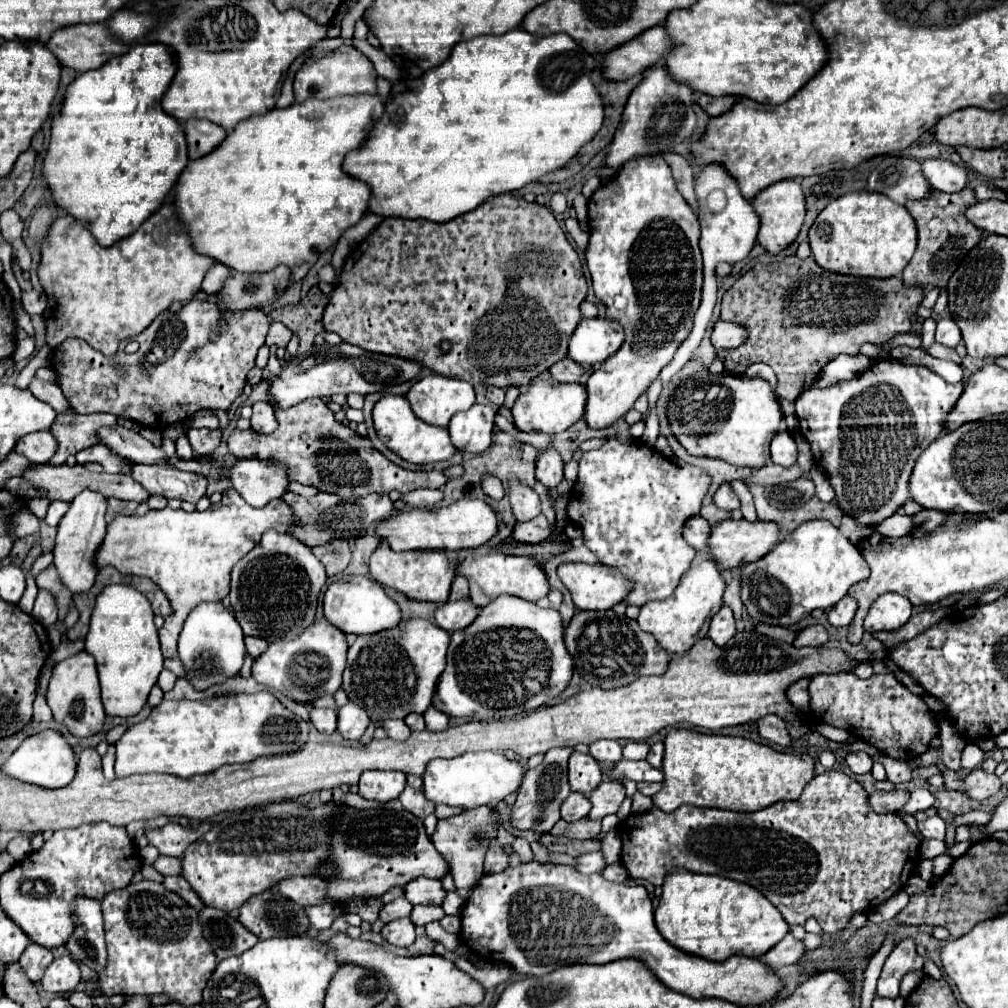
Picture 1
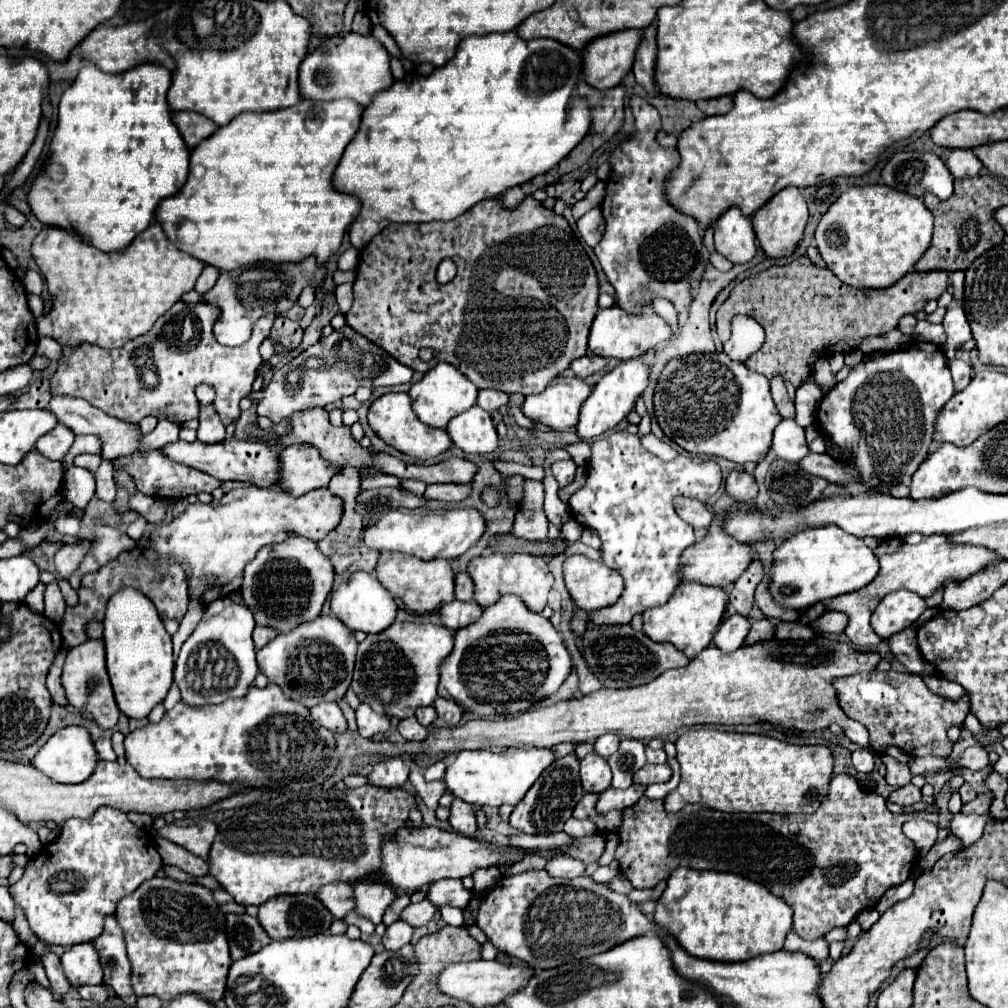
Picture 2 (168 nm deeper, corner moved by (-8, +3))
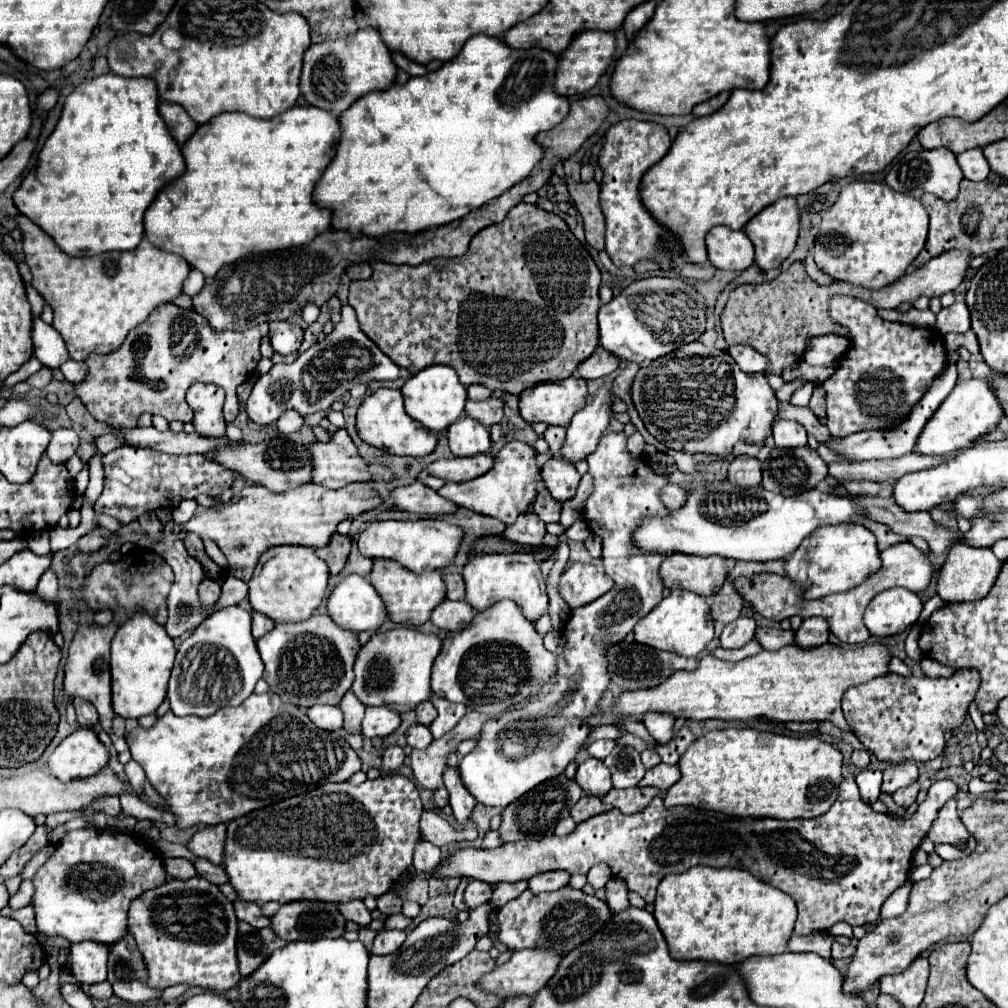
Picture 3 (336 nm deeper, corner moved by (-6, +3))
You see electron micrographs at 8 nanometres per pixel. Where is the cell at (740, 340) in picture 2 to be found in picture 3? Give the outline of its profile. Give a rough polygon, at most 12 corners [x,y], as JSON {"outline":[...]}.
{"outline":[[749,344],[729,346],[743,372],[763,372],[767,360]]}

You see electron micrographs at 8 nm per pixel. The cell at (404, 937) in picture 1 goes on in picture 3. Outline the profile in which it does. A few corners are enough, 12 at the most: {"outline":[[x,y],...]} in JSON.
{"outline":[[403,930],[377,932],[373,954],[391,954],[405,942]]}

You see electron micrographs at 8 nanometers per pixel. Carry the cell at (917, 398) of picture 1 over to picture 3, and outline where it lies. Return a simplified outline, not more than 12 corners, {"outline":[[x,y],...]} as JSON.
{"outline":[[831,298],[851,348],[823,382],[843,438],[899,426],[947,366],[935,328]]}

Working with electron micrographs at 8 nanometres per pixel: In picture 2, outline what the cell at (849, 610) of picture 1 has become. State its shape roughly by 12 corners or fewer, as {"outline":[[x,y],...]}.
{"outline":[[823,612],[811,622],[821,632],[841,634],[847,626],[843,612]]}

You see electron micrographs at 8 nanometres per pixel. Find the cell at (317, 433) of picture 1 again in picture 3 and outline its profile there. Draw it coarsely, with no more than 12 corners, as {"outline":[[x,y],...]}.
{"outline":[[493,456],[441,458],[425,470],[445,482],[489,472]]}

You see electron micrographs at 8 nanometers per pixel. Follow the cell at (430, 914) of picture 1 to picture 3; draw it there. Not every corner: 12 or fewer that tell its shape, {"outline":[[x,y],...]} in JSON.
{"outline":[[403,912],[391,914],[385,928],[405,930],[413,918]]}

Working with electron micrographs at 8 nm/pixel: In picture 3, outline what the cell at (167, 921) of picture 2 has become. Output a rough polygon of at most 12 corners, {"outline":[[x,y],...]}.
{"outline":[[205,878],[131,900],[149,988],[225,992],[237,916]]}

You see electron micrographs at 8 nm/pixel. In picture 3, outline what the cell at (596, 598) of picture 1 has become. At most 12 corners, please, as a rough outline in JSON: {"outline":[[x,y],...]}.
{"outline":[[571,564],[559,592],[571,608],[601,598],[613,580],[593,564]]}

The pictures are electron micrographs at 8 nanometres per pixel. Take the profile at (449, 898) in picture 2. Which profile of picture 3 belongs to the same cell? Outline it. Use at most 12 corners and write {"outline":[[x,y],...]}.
{"outline":[[471,880],[463,892],[467,908],[491,900],[489,884]]}

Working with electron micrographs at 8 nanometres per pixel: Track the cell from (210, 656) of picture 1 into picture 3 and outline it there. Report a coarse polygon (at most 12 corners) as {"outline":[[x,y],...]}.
{"outline":[[213,612],[183,640],[177,716],[239,706],[263,676],[251,612]]}

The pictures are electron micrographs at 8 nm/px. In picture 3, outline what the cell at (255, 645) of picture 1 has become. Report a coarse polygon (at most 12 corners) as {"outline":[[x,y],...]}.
{"outline":[[253,612],[253,638],[259,640],[275,628],[275,622]]}

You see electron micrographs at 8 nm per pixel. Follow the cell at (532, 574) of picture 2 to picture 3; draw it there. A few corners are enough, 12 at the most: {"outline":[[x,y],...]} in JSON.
{"outline":[[505,554],[473,556],[465,600],[477,612],[515,600],[535,622],[549,600],[541,574]]}

